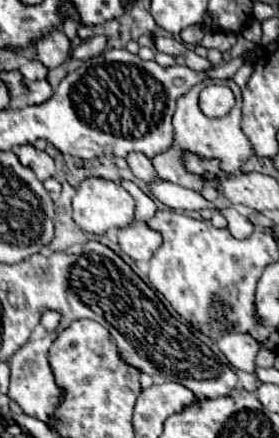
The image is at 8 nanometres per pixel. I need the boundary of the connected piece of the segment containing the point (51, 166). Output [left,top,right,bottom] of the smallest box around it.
[17,145,55,181]

